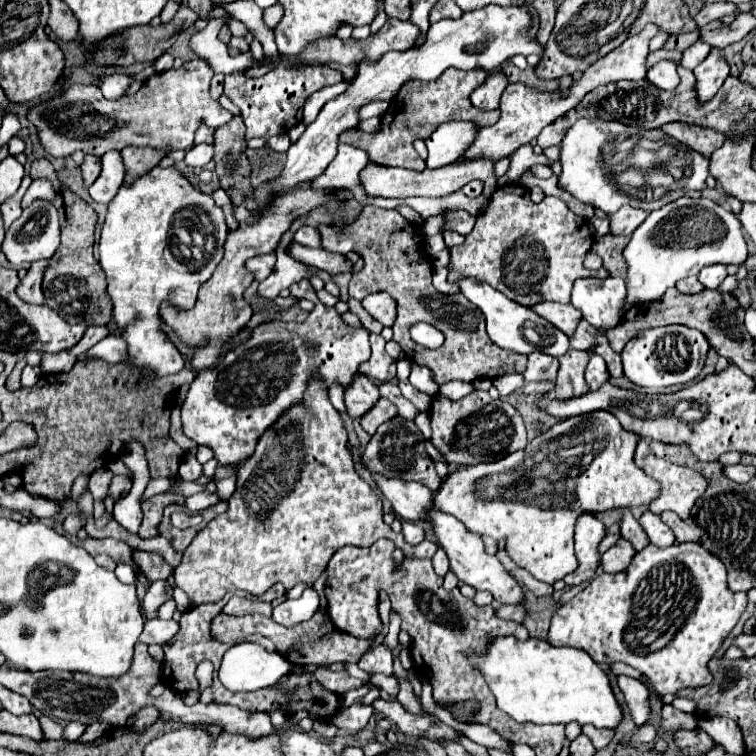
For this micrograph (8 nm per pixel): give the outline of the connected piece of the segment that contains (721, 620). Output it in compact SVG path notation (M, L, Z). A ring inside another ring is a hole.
M675 542L667 548L649 544L633 556L631 564L623 572L603 572L595 576L571 602L559 606L551 620L549 642L555 646L581 648L599 664L625 662L645 674L657 694L675 694L681 688L703 686L713 680L707 670L707 662L737 624L745 606L747 594L731 592L727 588L725 564L699 542Z

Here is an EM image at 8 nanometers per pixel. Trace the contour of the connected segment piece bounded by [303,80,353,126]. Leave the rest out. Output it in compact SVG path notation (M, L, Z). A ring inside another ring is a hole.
M341 80L341 82L333 84L333 86L327 86L327 88L315 92L315 94L305 102L305 110L303 110L303 122L305 122L305 126L309 126L309 124L317 118L317 114L319 114L319 110L323 108L325 102L329 102L331 98L335 98L337 94L343 94L351 84L353 84L351 80Z

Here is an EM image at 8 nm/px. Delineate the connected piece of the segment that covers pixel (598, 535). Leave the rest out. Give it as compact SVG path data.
M581 514L575 522L575 556L577 556L577 570L567 574L563 580L569 586L587 582L595 576L599 566L597 546L605 536L605 526L593 514Z

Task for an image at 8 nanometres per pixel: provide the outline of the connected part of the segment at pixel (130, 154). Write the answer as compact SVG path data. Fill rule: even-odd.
M129 146L129 148L121 150L121 156L123 156L123 164L125 164L125 180L123 180L123 184L129 186L139 176L143 176L151 168L155 168L159 164L159 160L165 156L165 152L157 152L153 148Z

